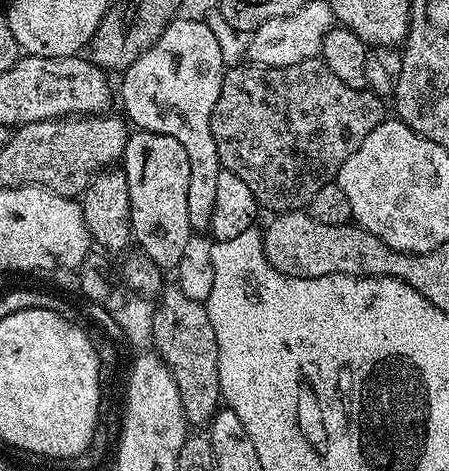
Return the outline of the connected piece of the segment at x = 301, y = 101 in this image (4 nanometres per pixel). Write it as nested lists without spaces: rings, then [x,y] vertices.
[[[320,58],[288,66],[242,65],[235,65],[223,74],[220,100],[216,100],[210,121],[222,169],[240,176],[240,180],[252,188],[252,196],[256,196],[263,211],[274,214],[305,211],[312,196],[337,179],[344,160],[364,144],[368,132],[387,121],[387,103],[369,88],[348,88]]]

